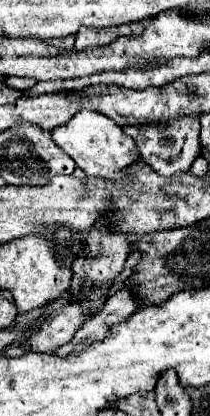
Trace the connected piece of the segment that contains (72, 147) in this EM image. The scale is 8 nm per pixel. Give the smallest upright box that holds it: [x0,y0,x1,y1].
[51,110,139,180]

